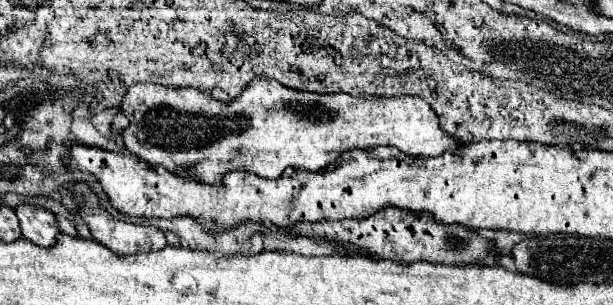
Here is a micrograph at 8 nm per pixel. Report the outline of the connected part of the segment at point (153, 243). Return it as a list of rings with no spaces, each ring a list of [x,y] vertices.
[[[78,182],[74,186],[70,186],[70,190],[78,196],[84,198],[84,206],[80,210],[80,216],[82,220],[90,226],[90,232],[94,236],[94,240],[98,240],[100,244],[104,244],[106,248],[110,248],[112,252],[124,256],[124,254],[138,254],[138,252],[152,252],[152,250],[160,250],[166,246],[166,236],[162,230],[158,228],[152,228],[152,226],[138,226],[138,224],[130,224],[130,222],[122,222],[122,220],[116,220],[112,214],[108,214],[106,210],[102,210],[98,206],[98,198],[92,194],[92,190]]]

